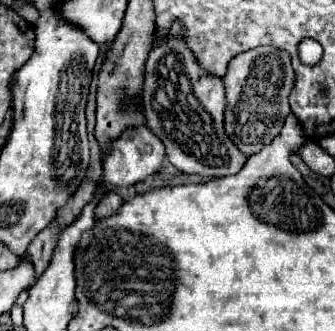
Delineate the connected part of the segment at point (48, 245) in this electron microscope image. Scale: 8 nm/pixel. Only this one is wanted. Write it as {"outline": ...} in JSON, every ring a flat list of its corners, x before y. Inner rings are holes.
{"outline":[[48,224,34,240,32,244,28,246,26,250,26,260,34,266,34,272,36,272,36,280,42,276,42,272,48,268,50,264,50,258,52,258,52,252,56,248,56,234,58,234,58,228]]}

